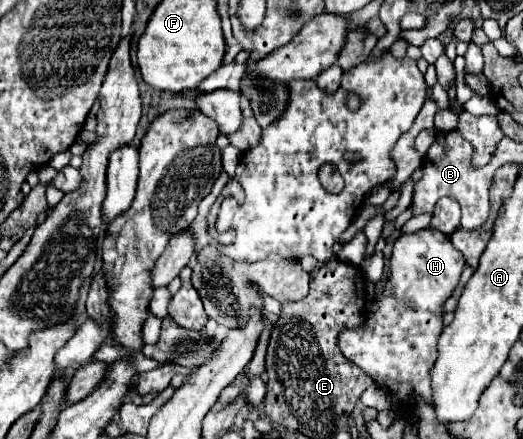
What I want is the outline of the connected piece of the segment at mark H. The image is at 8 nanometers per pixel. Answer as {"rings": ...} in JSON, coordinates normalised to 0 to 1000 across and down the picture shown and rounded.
{"rings":[[[811,519],[788,533],[765,533],[746,583],[746,633],[742,651],[734,656],[734,674],[730,683],[711,692],[711,706],[692,743],[650,756],[646,788],[654,806],[669,825],[688,834],[700,852],[707,852],[719,875],[738,879],[746,870],[784,870],[792,879],[792,893],[803,897],[818,920],[826,920],[818,847],[826,838],[826,825],[834,820],[834,779],[845,756],[845,692],[872,656],[887,601],[887,583],[864,560],[860,542],[853,533],[841,533],[837,524]]]}

